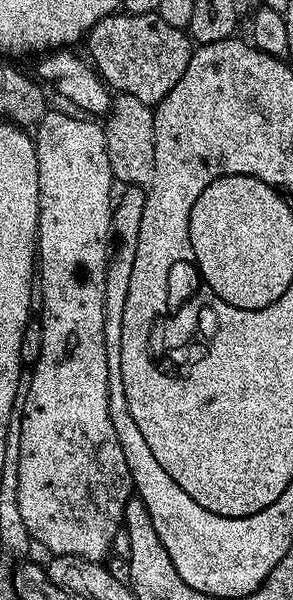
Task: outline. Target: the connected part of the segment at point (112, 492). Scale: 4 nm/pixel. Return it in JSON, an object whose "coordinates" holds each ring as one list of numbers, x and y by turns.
{"coordinates":[[45,111,44,117,34,128,34,143,38,158,38,190,40,191,40,227,38,229,38,312,40,317,40,337,42,350,36,363,31,365,32,381,22,396,24,413,19,413,20,445,18,446,18,486,17,500,19,513,26,524,31,539,49,548,52,556,77,556,83,560,103,561,104,555,113,551,112,539,122,529,124,508,133,499,132,475,130,466,126,466,126,454,122,454,122,442,118,442,118,434,114,430,114,422,108,413,108,359,106,358,106,342,104,341,104,295,106,294,106,274,110,259,110,233,112,232,112,209,114,177,108,147,104,137,104,129,95,119,85,118,80,114,67,116,64,112]]}

